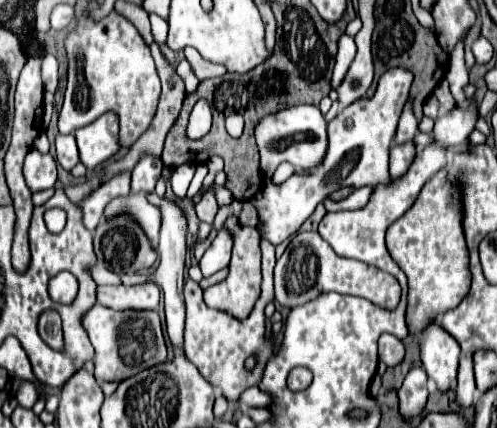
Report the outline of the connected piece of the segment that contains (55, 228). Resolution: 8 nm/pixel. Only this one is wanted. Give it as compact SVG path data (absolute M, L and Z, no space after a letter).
M59 208L47 210L44 214L44 220L50 232L59 233L66 224L66 212Z

